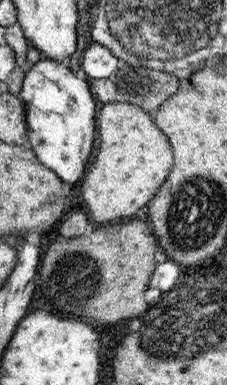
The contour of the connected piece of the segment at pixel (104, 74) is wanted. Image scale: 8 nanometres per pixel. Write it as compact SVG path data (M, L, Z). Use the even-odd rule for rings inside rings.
M89 44L81 60L83 73L93 79L114 78L122 61L111 54L111 50L101 44Z

